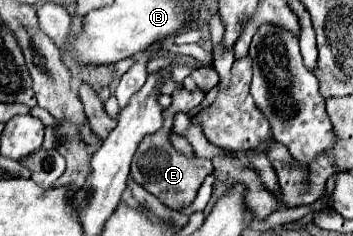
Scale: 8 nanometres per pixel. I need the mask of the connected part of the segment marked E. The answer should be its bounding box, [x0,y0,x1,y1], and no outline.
[130,62,213,209]

